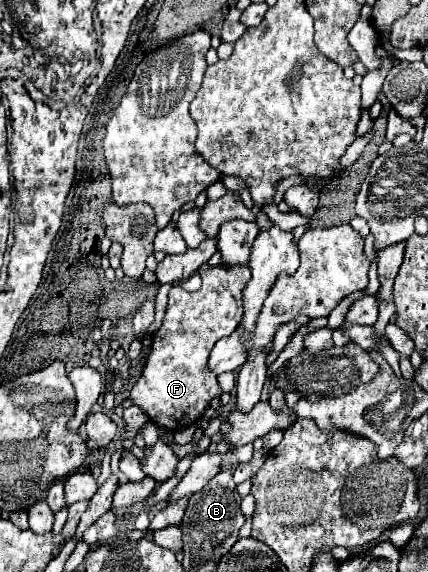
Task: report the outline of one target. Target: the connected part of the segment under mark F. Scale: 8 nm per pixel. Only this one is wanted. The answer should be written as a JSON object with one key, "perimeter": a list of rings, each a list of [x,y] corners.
{"perimeter":[[[225,266],[199,268],[203,280],[197,292],[181,290],[173,286],[161,328],[153,334],[151,354],[143,368],[143,374],[131,388],[133,404],[137,404],[159,428],[175,432],[197,422],[209,400],[219,398],[223,392],[215,376],[207,370],[207,358],[213,344],[235,332],[243,318],[243,288],[247,286],[251,272],[247,266],[227,270]]]}

